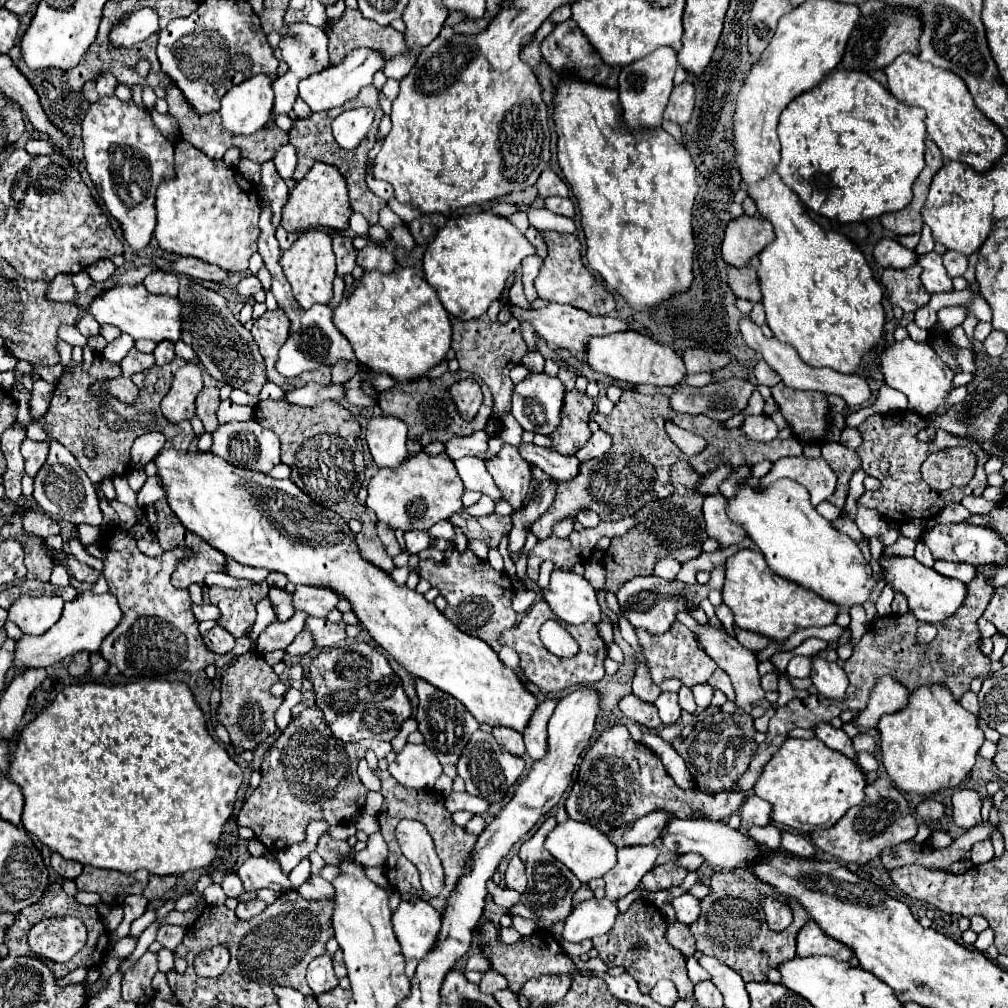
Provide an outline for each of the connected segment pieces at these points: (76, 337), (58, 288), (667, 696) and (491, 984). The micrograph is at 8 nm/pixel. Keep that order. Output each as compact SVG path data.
M62 326L58 331L58 336L61 340L70 344L71 346L80 346L82 348L88 346L87 339L75 326Z
M58 275L50 281L48 289L46 289L46 299L48 301L58 301L58 299L70 299L74 301L76 297L76 287L72 283L72 275Z
M662 693L656 699L656 709L664 725L674 725L680 719L680 705L678 705L678 693Z
M486 971L486 973L482 973L482 981L480 981L480 991L482 993L494 993L494 991L498 991L498 989L508 989L510 987L510 983L500 975L500 973L496 973L496 971Z

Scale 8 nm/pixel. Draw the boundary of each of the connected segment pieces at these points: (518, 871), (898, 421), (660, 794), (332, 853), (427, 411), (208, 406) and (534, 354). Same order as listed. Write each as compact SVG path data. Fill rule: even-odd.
M514 855L508 863L508 869L504 873L504 881L508 889L514 889L522 893L526 889L526 875L524 875L524 863Z
M896 411L896 413L880 413L880 415L870 415L860 427L860 435L862 435L862 445L856 449L860 461L862 461L862 469L880 479L882 481L882 487L878 491L866 491L862 497L860 497L860 503L864 507L870 507L870 509L876 509L880 511L880 515L884 517L922 517L922 519L928 519L928 513L934 517L938 515L940 509L944 509L946 505L950 503L960 503L960 499L964 495L982 495L982 491L986 489L986 473L984 473L984 463L988 459L988 453L980 447L980 443L976 441L968 441L968 439L960 439L960 437L954 437L942 429L936 431L936 439L932 443L920 443L916 439L916 433L920 429L924 429L928 425L926 417L920 417L912 411ZM944 445L966 445L970 447L976 457L978 457L978 465L976 465L976 473L972 477L972 481L966 485L966 487L960 487L960 489L950 489L950 491L932 491L928 489L928 485L922 481L920 477L920 465L922 461L928 457L928 451L932 449L938 449L944 447ZM880 457L886 457L890 461L890 471L888 471L888 477L882 477L880 471L878 471L878 461Z
M614 725L614 727L608 727L606 731L602 731L598 735L598 739L594 741L594 745L584 755L580 769L578 769L578 779L572 785L572 791L570 791L564 807L566 807L566 813L570 819L592 823L600 833L604 833L604 831L612 831L612 827L622 827L624 823L634 823L642 815L648 815L658 809L672 811L672 813L676 813L676 817L682 819L689 819L692 811L706 811L706 819L714 821L714 819L724 819L724 817L736 813L742 803L744 803L742 793L724 791L724 793L716 793L714 797L710 797L710 795L706 797L704 793L700 795L696 791L684 791L684 789L676 787L674 779L666 773L660 757L654 751L650 751L648 747L644 747L642 743L634 741L624 725Z
M320 835L318 845L316 845L316 853L328 863L328 865L338 865L342 859L346 859L350 855L350 845L346 841L336 841L330 835Z
M418 379L418 381L408 381L408 383L398 383L392 389L384 391L378 397L378 407L382 409L384 415L394 415L402 419L408 425L408 435L418 439L422 445L428 445L430 441L448 441L452 437L466 437L472 435L472 431L482 429L492 413L492 395L488 387L482 387L484 401L478 411L478 415L472 421L464 421L456 409L454 403L446 391L446 385L442 381L432 381L432 379Z
M206 385L196 397L196 415L202 419L204 429L208 433L216 431L216 427L218 427L218 421L216 421L218 405L220 405L220 399L218 399L218 387L216 385Z
M528 351L522 359L522 365L532 373L542 373L544 371L544 357L538 351Z

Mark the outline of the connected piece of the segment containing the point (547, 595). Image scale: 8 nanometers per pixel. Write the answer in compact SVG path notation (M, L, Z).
M554 569L550 575L550 585L542 591L542 599L564 623L580 625L586 621L598 623L602 619L596 591L584 581L584 577L572 571Z

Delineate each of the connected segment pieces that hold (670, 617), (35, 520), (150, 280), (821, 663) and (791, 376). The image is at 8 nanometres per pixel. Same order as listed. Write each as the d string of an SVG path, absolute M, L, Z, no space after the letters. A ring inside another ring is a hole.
M716 567L712 571L712 577L706 585L684 585L678 581L666 581L660 577L634 577L630 581L624 583L624 587L618 591L618 603L624 609L628 621L638 629L646 629L650 633L662 633L668 631L668 627L676 621L676 613L678 611L688 611L696 605L700 605L702 599L708 597L710 589L722 589L724 585L724 567Z
M28 511L22 519L24 529L32 535L38 535L42 539L50 537L50 535L60 535L60 525L58 521L50 519L50 515L40 513L40 511Z
M154 271L144 279L144 287L152 295L176 295L178 293L178 277L174 273Z
M818 655L812 657L812 671L810 679L820 695L826 695L830 699L842 699L848 687L848 677L842 667L836 663L830 663Z
M742 317L740 319L740 331L742 331L742 337L744 341L762 355L762 359L782 377L784 385L786 387L792 387L792 389L812 389L812 391L822 391L826 395L838 395L842 397L848 405L864 405L868 399L870 399L870 389L868 389L868 383L866 379L858 377L858 375L844 375L844 373L838 373L834 369L816 369L816 367L810 367L806 365L800 355L796 351L792 351L792 347L780 343L778 339L766 339L760 331L758 325L754 325L750 321L750 317Z

